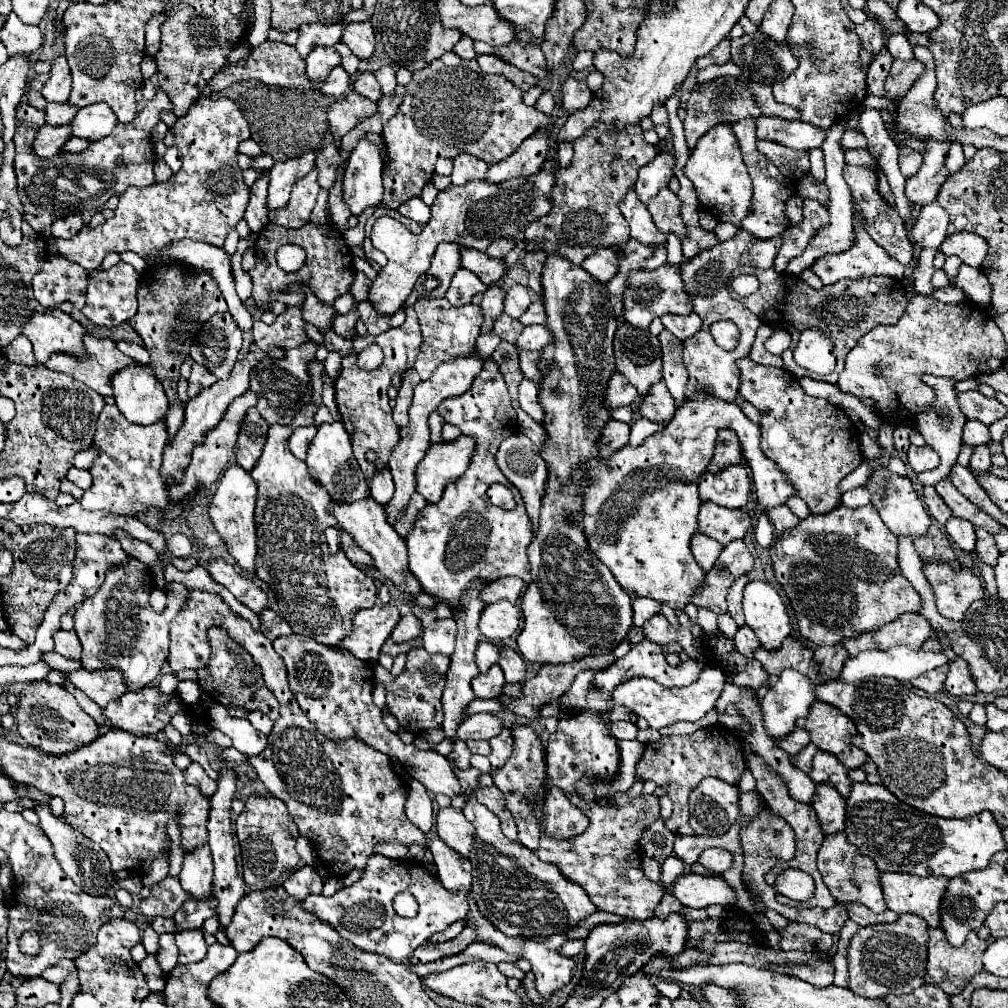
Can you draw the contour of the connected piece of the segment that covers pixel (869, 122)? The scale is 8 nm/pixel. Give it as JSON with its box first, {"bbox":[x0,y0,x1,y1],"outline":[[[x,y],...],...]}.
{"bbox":[860,109,912,221],"outline":[[[862,109],[860,113],[860,125],[862,131],[866,135],[868,141],[868,151],[872,155],[876,155],[882,173],[888,177],[888,183],[894,191],[896,197],[896,209],[900,213],[900,217],[906,221],[912,217],[912,203],[906,199],[904,195],[904,177],[900,173],[898,167],[898,145],[890,139],[890,135],[886,133],[884,121],[880,117],[880,109]]]}

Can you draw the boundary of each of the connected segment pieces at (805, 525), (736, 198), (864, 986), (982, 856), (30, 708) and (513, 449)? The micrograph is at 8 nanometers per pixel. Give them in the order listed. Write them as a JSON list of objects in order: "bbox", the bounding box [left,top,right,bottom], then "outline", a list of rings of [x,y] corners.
[{"bbox":[770,505,920,645],"outline":[[[838,505],[824,515],[808,515],[790,531],[796,533],[780,537],[780,547],[770,547],[770,559],[776,579],[796,613],[802,637],[814,641],[816,645],[834,645],[842,639],[876,631],[904,613],[918,613],[920,595],[914,591],[910,581],[902,577],[898,567],[898,537],[890,533],[874,505],[864,505],[858,509]]]},{"bbox":[684,123,752,225],"outline":[[[718,123],[704,137],[698,139],[684,167],[684,173],[694,183],[702,207],[706,207],[718,221],[740,225],[740,221],[746,217],[750,209],[752,181],[748,177],[746,165],[740,155],[740,145],[734,137],[730,123]]]},{"bbox":[848,913,928,997],"outline":[[[902,913],[894,923],[878,923],[862,927],[850,941],[848,949],[848,987],[856,995],[884,997],[886,993],[904,995],[924,983],[926,975],[928,925],[918,915]]]},{"bbox":[846,783,1006,879],"outline":[[[854,783],[852,793],[848,797],[848,809],[846,809],[846,833],[848,841],[854,843],[862,853],[870,855],[880,871],[896,871],[896,873],[912,873],[912,875],[944,875],[948,879],[958,877],[968,871],[986,869],[992,855],[1006,849],[1006,843],[1002,841],[1002,827],[994,821],[992,813],[978,813],[974,817],[966,819],[942,819],[934,817],[930,813],[922,813],[898,799],[884,787],[884,785],[872,785],[872,783]]]},{"bbox":[16,679,98,753],"outline":[[[46,679],[32,681],[22,687],[18,707],[16,707],[16,723],[22,739],[44,753],[70,753],[82,745],[90,745],[90,741],[98,739],[96,721],[78,705],[74,695],[66,691],[62,685],[48,683]]]},{"bbox":[496,433,548,535],"outline":[[[514,433],[508,439],[502,441],[500,449],[496,452],[496,463],[502,469],[502,473],[508,477],[508,481],[520,491],[526,509],[528,509],[528,517],[534,529],[534,535],[538,533],[538,513],[540,513],[540,499],[546,491],[546,481],[548,481],[548,467],[546,461],[540,455],[540,449],[524,435],[524,433]]]}]

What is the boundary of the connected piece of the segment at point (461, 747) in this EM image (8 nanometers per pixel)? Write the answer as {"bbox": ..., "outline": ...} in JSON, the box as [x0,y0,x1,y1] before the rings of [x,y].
{"bbox":[450,739,472,769],"outline":[[[458,739],[458,741],[454,743],[452,753],[450,753],[450,761],[452,761],[458,769],[470,769],[470,757],[472,757],[472,753],[468,751],[466,743]]]}

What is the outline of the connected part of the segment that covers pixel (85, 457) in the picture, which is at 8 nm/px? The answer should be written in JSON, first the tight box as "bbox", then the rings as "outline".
{"bbox":[74,445,100,471],"outline":[[[92,445],[92,447],[84,449],[84,451],[78,451],[76,457],[74,457],[74,467],[88,471],[94,465],[94,461],[98,459],[98,453],[100,453],[100,449],[96,445]]]}

